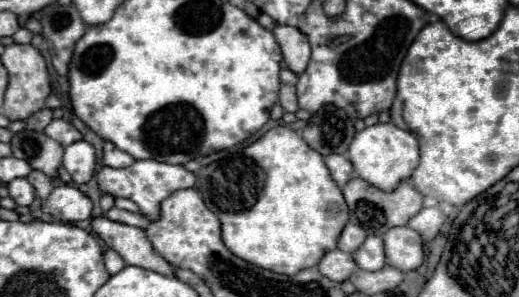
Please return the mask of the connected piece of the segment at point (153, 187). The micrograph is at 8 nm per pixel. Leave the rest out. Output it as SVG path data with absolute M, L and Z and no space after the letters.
M154 159L148 161L136 161L130 167L124 169L114 169L114 167L102 167L96 175L98 179L98 191L100 195L112 195L112 197L126 197L132 199L138 207L140 213L146 215L148 219L156 219L158 211L160 211L160 203L174 193L176 189L186 189L186 187L194 187L196 183L196 175L186 171L182 165L168 165L168 163L160 163Z

